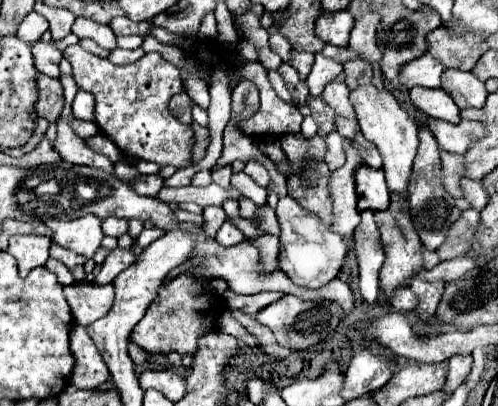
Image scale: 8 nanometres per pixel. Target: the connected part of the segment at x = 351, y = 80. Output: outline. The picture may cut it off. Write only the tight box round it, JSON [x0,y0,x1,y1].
[343,60,371,88]

